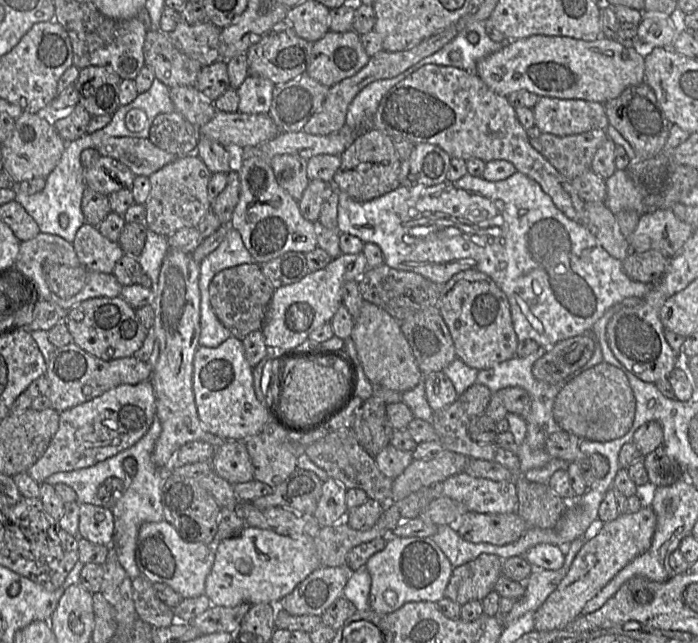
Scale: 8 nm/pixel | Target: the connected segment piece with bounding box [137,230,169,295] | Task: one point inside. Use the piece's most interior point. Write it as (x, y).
(156, 246)

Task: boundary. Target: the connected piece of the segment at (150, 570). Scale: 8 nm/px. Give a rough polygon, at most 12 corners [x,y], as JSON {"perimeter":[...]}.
{"perimeter":[[143,523],[135,563],[183,599],[204,595],[214,546]]}

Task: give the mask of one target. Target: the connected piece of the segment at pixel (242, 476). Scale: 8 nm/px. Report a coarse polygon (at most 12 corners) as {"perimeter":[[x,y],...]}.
{"perimeter":[[226,440],[211,458],[230,484],[254,480],[244,441]]}

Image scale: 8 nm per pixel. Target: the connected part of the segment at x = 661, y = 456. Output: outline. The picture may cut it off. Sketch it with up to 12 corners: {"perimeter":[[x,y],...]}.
{"perimeter":[[663,444],[642,459],[649,482],[670,486],[682,476]]}

